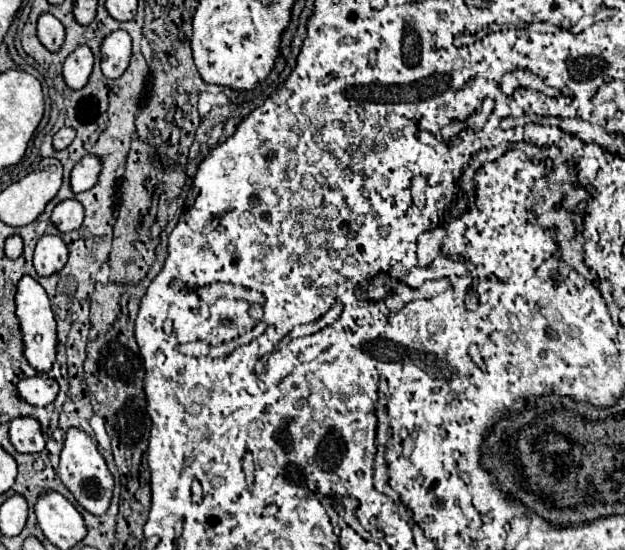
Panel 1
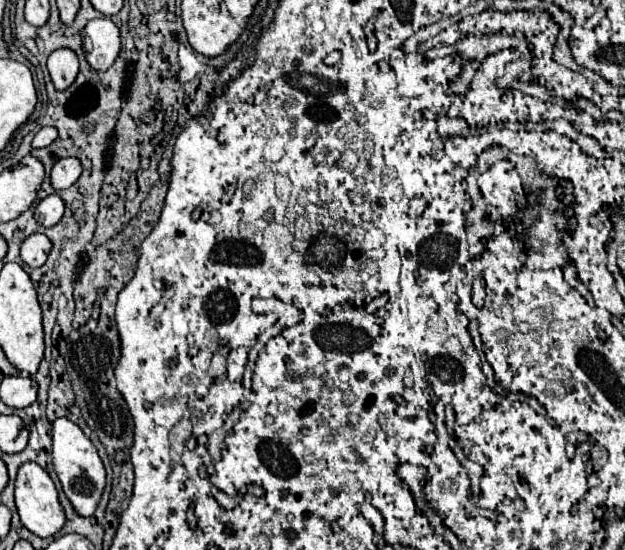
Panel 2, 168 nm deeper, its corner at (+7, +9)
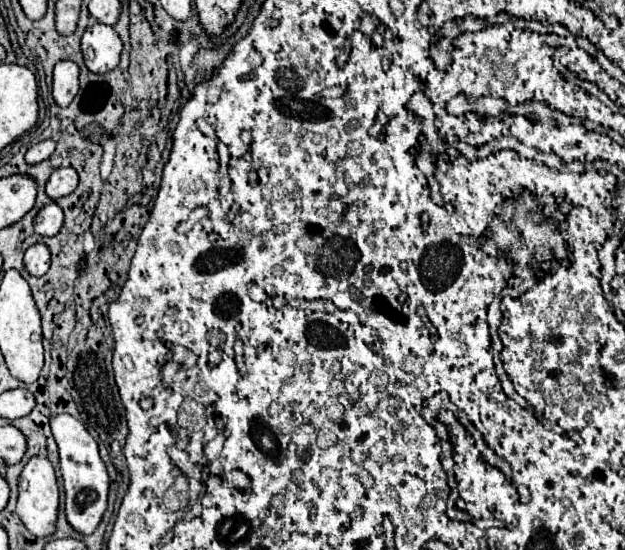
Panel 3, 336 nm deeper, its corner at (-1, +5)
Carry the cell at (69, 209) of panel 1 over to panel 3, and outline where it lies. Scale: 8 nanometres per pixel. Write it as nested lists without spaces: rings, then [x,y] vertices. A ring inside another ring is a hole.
[[[50,203],[46,207],[42,207],[34,219],[34,229],[36,233],[44,235],[44,237],[52,237],[56,235],[64,225],[64,211],[60,209],[60,205]]]

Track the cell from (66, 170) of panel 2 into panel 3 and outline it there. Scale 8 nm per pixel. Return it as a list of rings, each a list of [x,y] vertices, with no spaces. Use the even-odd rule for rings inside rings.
[[[58,167],[50,175],[50,179],[46,183],[46,193],[52,199],[58,199],[58,197],[70,195],[76,187],[78,187],[78,173],[76,173],[76,169],[72,169],[72,167]]]

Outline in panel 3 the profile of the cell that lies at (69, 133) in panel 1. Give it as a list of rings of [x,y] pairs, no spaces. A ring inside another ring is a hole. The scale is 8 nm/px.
[[[44,139],[38,145],[32,145],[26,153],[26,163],[40,163],[44,159],[48,159],[56,149],[56,141],[52,139]]]

